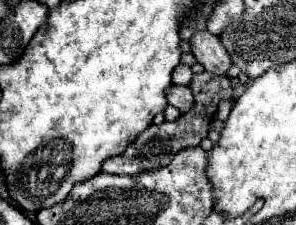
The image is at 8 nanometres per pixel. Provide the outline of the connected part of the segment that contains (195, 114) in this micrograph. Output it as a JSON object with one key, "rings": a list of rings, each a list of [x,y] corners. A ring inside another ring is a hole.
{"rings":[[[199,73],[199,75],[193,75],[191,83],[189,83],[189,89],[193,91],[195,95],[195,103],[193,107],[183,113],[179,119],[175,119],[173,123],[165,121],[161,125],[151,125],[147,127],[137,139],[135,143],[131,143],[123,155],[117,155],[113,159],[107,159],[103,163],[103,169],[105,173],[115,173],[115,175],[133,175],[133,173],[143,173],[143,171],[151,171],[151,169],[159,169],[159,167],[165,167],[181,149],[189,147],[189,145],[199,145],[201,139],[207,137],[207,129],[209,129],[209,123],[211,123],[211,115],[215,113],[219,101],[233,101],[233,87],[231,87],[231,81],[227,75],[213,75],[213,73]]]}

